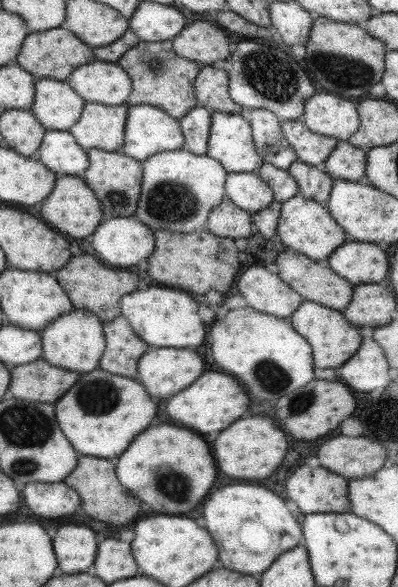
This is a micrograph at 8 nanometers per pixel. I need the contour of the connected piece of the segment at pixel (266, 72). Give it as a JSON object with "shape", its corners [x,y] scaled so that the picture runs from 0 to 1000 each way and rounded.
{"shape":[[[681,49],[681,61],[671,68],[656,66],[656,70],[661,70],[656,77],[643,72],[641,63],[601,70],[590,85],[573,95],[570,102],[580,106],[580,114],[568,123],[580,172],[603,179],[616,189],[676,187],[704,206],[754,203],[766,170],[791,160],[789,140],[741,107],[729,78],[711,73],[691,49]]]}

